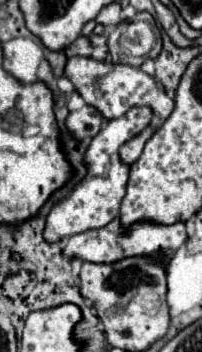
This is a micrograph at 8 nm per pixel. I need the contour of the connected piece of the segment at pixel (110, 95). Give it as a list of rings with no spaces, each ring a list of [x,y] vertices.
[[[72,57],[68,63],[66,63],[66,69],[64,69],[64,77],[68,77],[74,85],[76,85],[76,91],[84,97],[84,101],[92,107],[96,107],[104,119],[114,119],[114,117],[120,117],[124,115],[130,107],[136,107],[136,105],[148,105],[152,107],[154,111],[154,117],[150,121],[150,125],[146,127],[144,133],[140,133],[140,147],[138,147],[138,153],[120,153],[122,161],[132,165],[140,155],[142,155],[142,149],[144,149],[144,143],[154,135],[154,131],[158,131],[162,127],[162,123],[170,117],[170,113],[174,111],[174,99],[170,99],[164,89],[160,89],[154,81],[154,77],[146,75],[142,69],[138,67],[130,67],[130,65],[120,65],[120,63],[112,63],[112,61],[96,61],[96,59],[90,59],[90,57]]]

